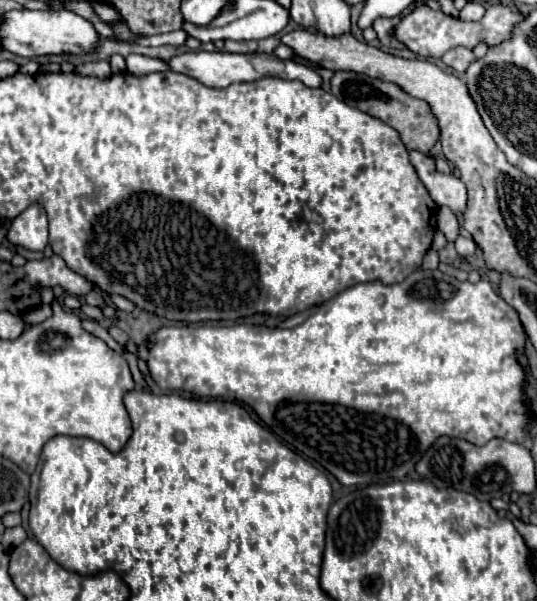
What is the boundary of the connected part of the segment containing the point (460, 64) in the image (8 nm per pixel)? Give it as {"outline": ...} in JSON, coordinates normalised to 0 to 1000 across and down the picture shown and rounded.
{"outline":[[[849,78],[849,82],[831,85],[827,95],[823,95],[823,101],[834,111],[842,111],[845,118],[853,118],[853,121],[868,121],[872,108],[883,101],[883,88],[875,82],[868,82],[868,78]]]}

